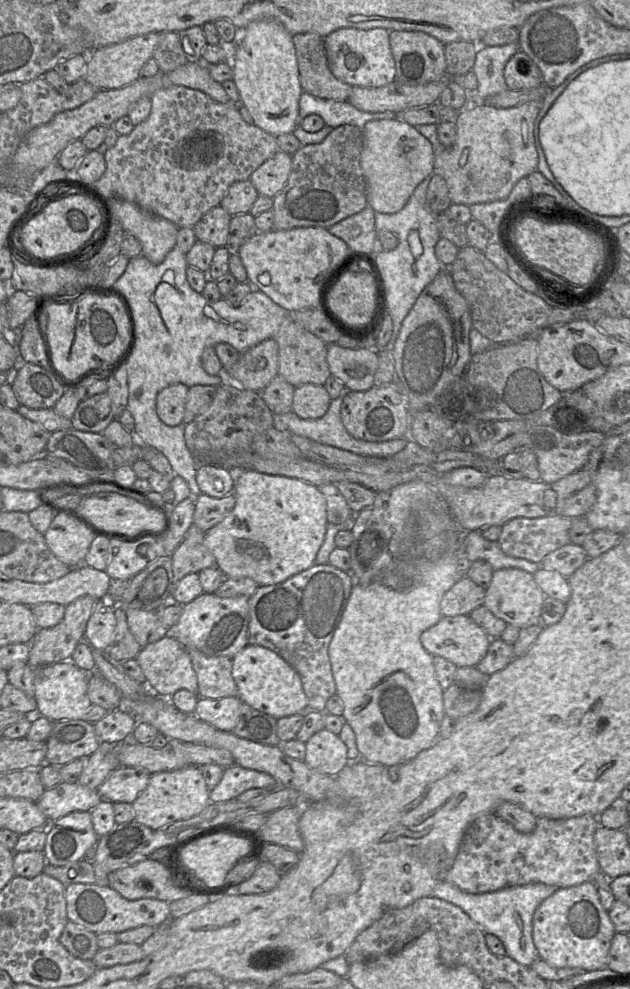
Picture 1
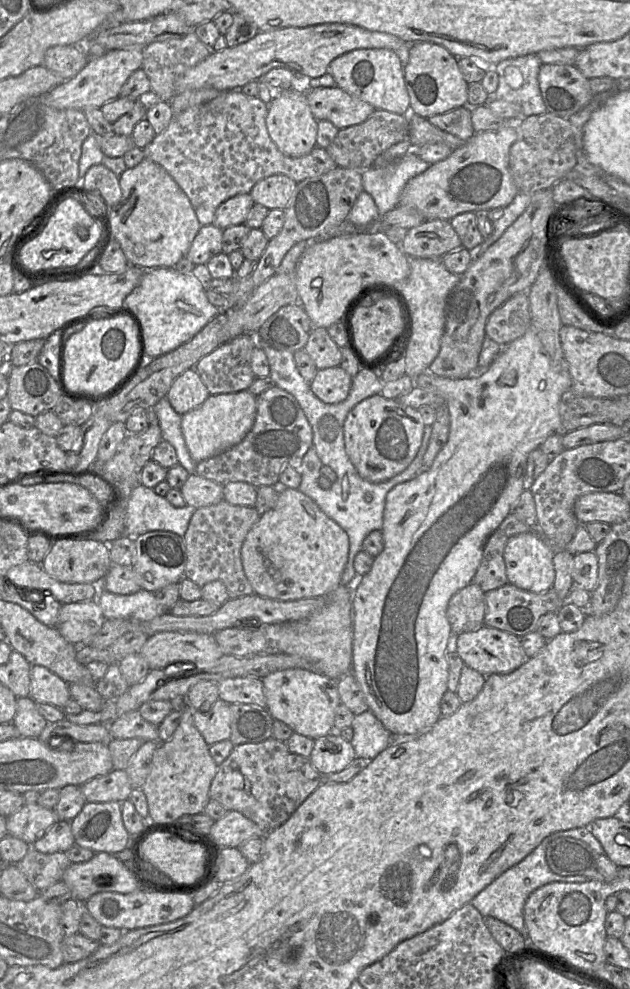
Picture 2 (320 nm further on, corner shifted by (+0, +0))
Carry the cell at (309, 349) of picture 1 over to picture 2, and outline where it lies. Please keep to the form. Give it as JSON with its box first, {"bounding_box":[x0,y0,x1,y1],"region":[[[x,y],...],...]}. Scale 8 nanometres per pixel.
{"bounding_box":[303,328,341,370],"region":[[[312,328],[303,348],[318,370],[339,366],[341,349],[333,342],[325,328]]]}

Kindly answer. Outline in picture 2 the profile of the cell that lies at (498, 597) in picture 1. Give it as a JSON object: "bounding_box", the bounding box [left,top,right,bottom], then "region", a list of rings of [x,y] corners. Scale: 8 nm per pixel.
{"bounding_box":[503,528,555,593],"region":[[[533,528],[509,537],[503,553],[508,583],[534,593],[546,592],[555,579],[554,554]]]}

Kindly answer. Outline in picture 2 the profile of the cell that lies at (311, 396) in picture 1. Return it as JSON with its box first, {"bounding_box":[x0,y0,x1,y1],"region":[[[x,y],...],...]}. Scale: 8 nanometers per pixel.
{"bounding_box":[309,366,352,404],"region":[[[339,366],[318,370],[309,384],[312,393],[326,404],[343,402],[351,389],[352,377]]]}

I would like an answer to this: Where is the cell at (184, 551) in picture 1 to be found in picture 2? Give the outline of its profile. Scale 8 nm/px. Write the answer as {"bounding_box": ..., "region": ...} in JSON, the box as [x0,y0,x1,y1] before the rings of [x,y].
{"bounding_box":[183,500,260,599],"region":[[[225,500],[197,508],[183,536],[186,550],[184,577],[199,587],[219,580],[226,586],[230,599],[253,594],[254,590],[243,570],[241,547],[248,532],[260,517],[254,507],[232,505]]]}

